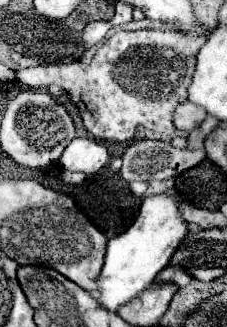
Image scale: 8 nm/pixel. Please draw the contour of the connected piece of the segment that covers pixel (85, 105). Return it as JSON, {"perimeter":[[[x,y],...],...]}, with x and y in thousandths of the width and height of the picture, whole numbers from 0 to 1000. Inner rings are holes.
{"perimeter":[[[599,92],[599,98],[511,98],[458,128],[423,159],[405,190],[379,202],[361,190],[308,196],[229,196],[229,202],[150,202],[70,220],[70,245],[150,269],[150,263],[264,263],[300,281],[317,312],[344,324],[370,391],[441,428],[564,434],[590,422],[590,398],[617,385],[705,404],[714,416],[775,410],[758,349],[784,318],[828,306],[828,257],[846,251],[872,147],[907,128],[907,110],[828,110],[775,92]]]}

